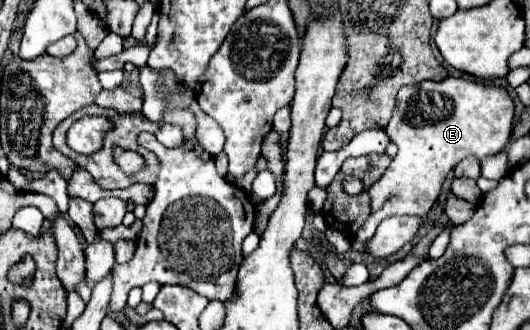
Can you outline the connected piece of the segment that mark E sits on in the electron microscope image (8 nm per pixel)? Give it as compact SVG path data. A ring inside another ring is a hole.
M446 77L444 81L422 81L412 87L402 87L396 95L396 107L392 113L390 123L384 127L386 135L398 145L398 155L392 159L386 173L368 187L368 195L372 201L372 213L366 219L366 223L358 229L356 241L352 243L356 249L362 249L364 241L370 239L376 231L376 225L380 225L382 219L392 215L418 215L426 217L430 207L436 203L444 179L450 175L450 171L470 155L476 155L478 159L484 159L488 155L500 153L510 137L512 137L512 125L514 125L514 105L512 97L502 87L484 87L480 83L472 83L458 77Z

